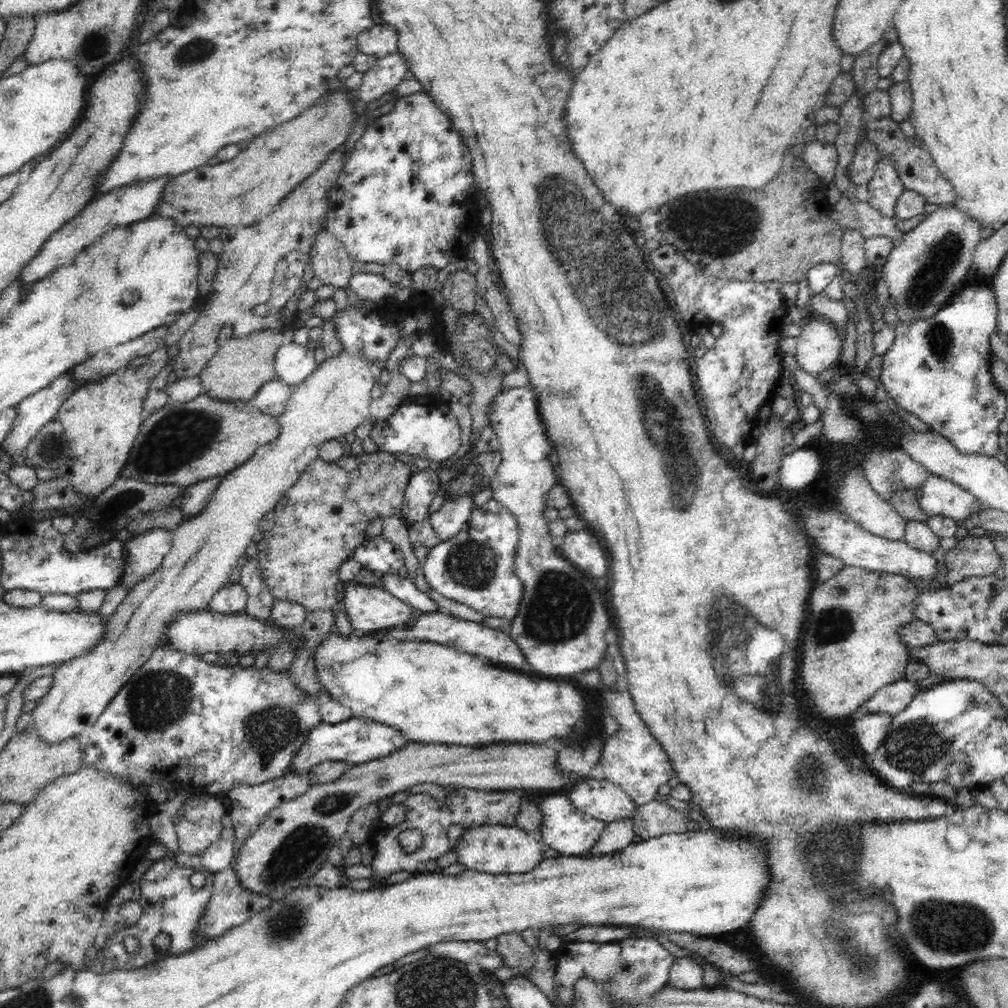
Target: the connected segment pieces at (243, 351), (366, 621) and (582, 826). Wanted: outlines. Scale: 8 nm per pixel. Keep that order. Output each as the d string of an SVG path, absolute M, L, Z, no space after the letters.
M257 330L242 338L228 338L199 374L203 392L220 401L252 401L262 385L276 379L275 356L284 342L286 338L279 330Z
M348 581L344 584L342 610L344 610L350 618L353 633L356 636L362 636L362 634L374 632L374 630L388 630L397 629L400 626L414 626L414 620L419 613L412 606L392 596L392 594L388 593L384 588L368 585L362 586L361 584L355 584L353 581Z
M557 792L553 796L546 796L537 804L542 811L542 826L537 836L549 848L553 848L560 855L580 856L587 854L598 842L606 822L596 820L587 814L582 814L568 799L566 792Z

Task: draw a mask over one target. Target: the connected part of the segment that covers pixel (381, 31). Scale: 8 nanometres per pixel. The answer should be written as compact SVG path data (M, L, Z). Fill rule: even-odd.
M372 25L363 30L357 38L359 52L384 58L397 51L398 31L392 25Z

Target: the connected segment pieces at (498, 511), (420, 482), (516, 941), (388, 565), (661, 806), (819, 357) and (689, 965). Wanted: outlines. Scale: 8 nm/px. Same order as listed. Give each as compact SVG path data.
M489 499L481 508L472 508L470 518L453 537L429 549L421 562L428 588L484 616L514 618L524 594L524 585L515 573L518 541L519 526L515 516L497 500Z
M433 470L414 473L406 486L401 514L413 522L424 522L430 514L430 502L434 500L436 492L441 489L440 477Z
M504 933L496 937L496 951L501 954L503 964L512 967L517 972L516 976L526 977L529 975L535 963L534 949L520 933Z
M381 534L376 538L366 538L352 557L358 560L364 569L375 573L394 574L404 566L404 553Z
M665 799L637 807L632 819L635 834L643 839L688 831L688 815L670 806Z
M826 317L806 319L801 324L800 334L796 337L796 354L794 355L802 369L809 375L818 375L824 370L828 370L835 363L840 362L842 353L842 337L839 335L840 330L836 329L834 323L826 321Z
M690 956L677 958L670 967L667 984L680 990L704 989L704 968Z

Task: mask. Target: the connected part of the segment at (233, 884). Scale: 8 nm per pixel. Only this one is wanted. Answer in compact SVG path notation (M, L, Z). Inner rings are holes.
M234 860L224 870L214 873L213 893L206 906L206 912L200 918L199 928L196 932L200 937L214 939L222 936L249 920L251 916L267 907L272 901L268 895L258 894L243 887L238 880L238 875L234 873L232 864L234 864Z

